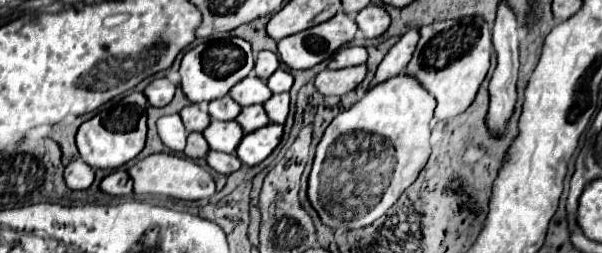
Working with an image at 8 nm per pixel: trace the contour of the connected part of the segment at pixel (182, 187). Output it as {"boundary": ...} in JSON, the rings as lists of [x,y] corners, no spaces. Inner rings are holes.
{"boundary":[[[154,153],[154,155],[138,161],[136,165],[132,165],[128,169],[128,173],[132,173],[135,195],[166,195],[166,197],[176,197],[176,199],[184,199],[184,201],[198,201],[204,197],[212,197],[216,193],[214,179],[206,169],[202,169],[188,157],[180,157],[180,155],[172,155],[172,153],[170,155]]]}

